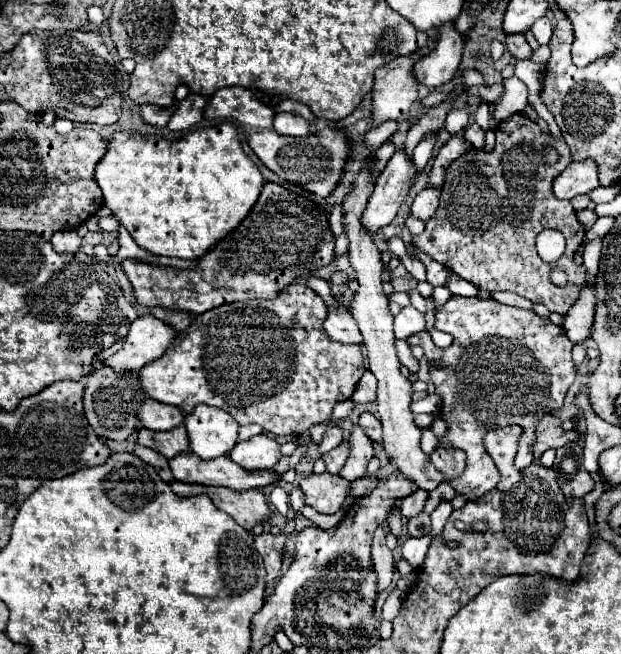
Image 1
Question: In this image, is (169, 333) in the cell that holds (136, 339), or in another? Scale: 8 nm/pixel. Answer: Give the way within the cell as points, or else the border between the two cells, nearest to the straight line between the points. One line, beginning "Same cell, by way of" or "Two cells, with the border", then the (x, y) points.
Same cell, by way of (147, 341)

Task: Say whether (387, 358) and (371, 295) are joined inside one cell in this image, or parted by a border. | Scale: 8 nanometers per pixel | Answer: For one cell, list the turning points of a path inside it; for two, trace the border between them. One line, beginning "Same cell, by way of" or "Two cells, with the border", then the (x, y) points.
Same cell, by way of (372, 338)

